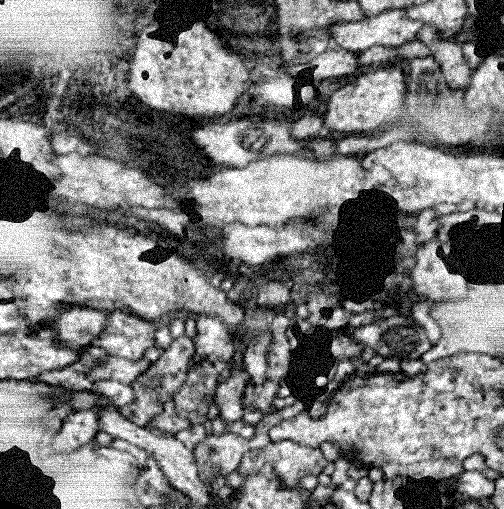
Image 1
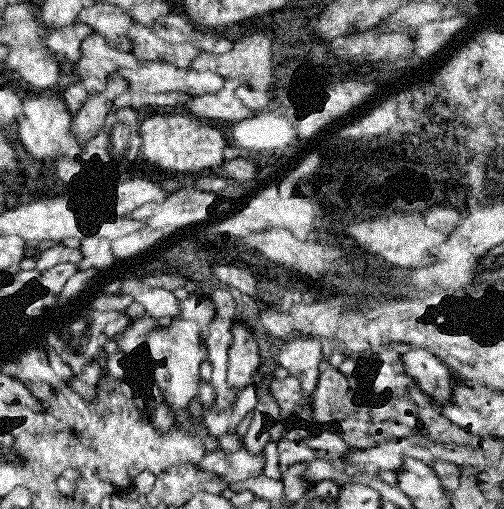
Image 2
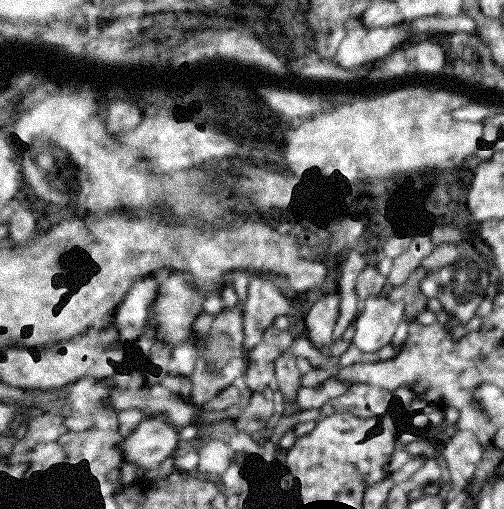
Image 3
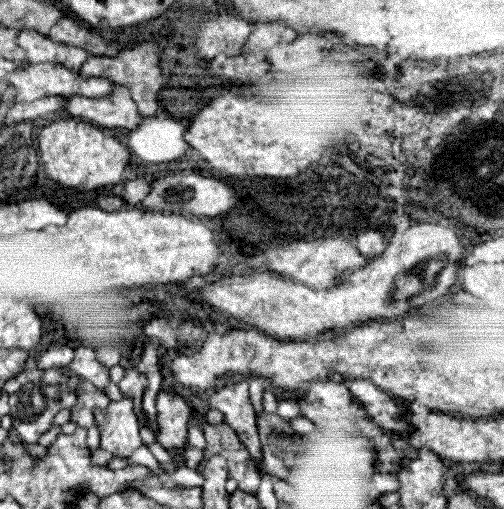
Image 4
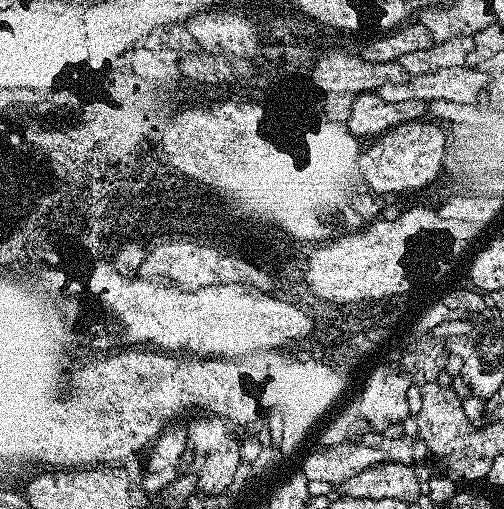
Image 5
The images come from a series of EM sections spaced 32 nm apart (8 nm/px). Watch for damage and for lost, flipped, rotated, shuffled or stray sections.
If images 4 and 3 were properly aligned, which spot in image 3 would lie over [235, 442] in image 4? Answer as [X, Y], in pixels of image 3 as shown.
[263, 346]

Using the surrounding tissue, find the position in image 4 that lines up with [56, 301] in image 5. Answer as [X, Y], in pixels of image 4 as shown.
[437, 263]

